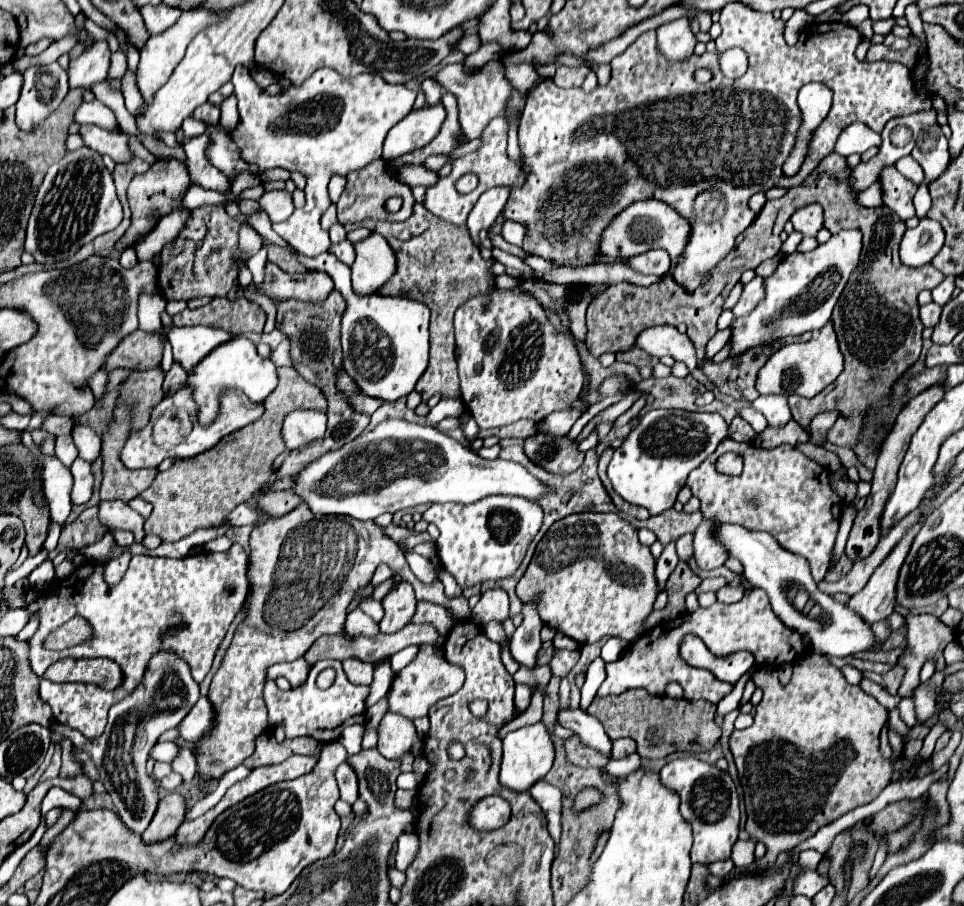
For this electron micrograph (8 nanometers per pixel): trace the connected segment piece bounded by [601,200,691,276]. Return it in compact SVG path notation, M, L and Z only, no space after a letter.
M641 200L625 208L625 212L621 212L621 216L617 216L617 220L613 220L613 224L609 224L609 228L603 232L601 256L631 258L631 256L645 254L653 248L663 248L671 256L671 276L673 276L673 270L679 258L683 256L689 236L691 236L691 224L677 210L669 208L665 202L659 200Z

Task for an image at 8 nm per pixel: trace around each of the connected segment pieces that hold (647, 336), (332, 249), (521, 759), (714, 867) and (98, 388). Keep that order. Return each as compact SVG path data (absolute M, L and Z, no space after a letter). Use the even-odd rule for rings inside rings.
M657 326L641 332L641 336L637 338L637 346L657 358L671 356L677 362L685 362L689 372L697 368L693 342L689 340L687 334L679 334L677 328L673 326Z
M343 240L343 242L339 242L339 244L331 244L327 252L333 254L333 256L337 256L337 258L339 258L343 264L347 264L347 266L353 264L353 244L351 244L349 240Z
M543 722L513 730L503 738L503 762L501 762L501 776L499 776L501 784L517 792L529 790L537 780L541 780L551 770L553 758L555 758L555 748Z
M727 859L724 861L717 861L714 863L709 864L708 869L709 872L719 878L725 879L729 871L734 868L734 863L731 859Z
M101 370L95 372L91 378L87 378L87 384L89 384L89 388L93 390L97 402L101 400L101 396L103 396L103 392L105 392L105 382L107 382L107 374L101 372Z

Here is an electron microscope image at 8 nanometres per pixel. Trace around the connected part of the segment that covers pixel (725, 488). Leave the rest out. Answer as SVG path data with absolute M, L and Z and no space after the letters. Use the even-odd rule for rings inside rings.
M725 438L717 450L689 474L687 486L693 496L699 498L705 518L739 524L753 532L769 532L785 550L809 562L815 582L821 582L831 570L843 500L829 486L829 470L803 456L795 446L783 444L773 450L755 450L751 444ZM723 450L743 454L745 466L741 476L725 476L715 470L715 462Z

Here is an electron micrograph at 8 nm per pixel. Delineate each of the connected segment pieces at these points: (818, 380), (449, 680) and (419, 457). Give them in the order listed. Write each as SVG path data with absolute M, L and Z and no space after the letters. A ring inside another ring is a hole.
M825 324L819 336L805 344L787 344L777 350L767 364L757 374L757 392L759 394L799 394L805 398L813 398L825 386L829 386L843 370L843 356L837 346L837 336L833 332L833 324Z
M423 644L419 646L417 656L413 658L413 662L409 662L393 680L393 686L389 690L389 710L391 712L401 714L409 720L415 718L423 718L427 716L431 704L435 704L437 700L443 700L451 694L455 694L463 682L465 682L465 670L457 664L449 664L441 654L439 654L441 646L439 644Z
M385 420L369 432L363 432L355 440L343 444L337 450L325 452L321 458L309 462L301 472L293 476L293 486L289 488L295 496L301 498L309 506L313 514L321 516L351 516L355 520L375 520L377 516L389 512L395 514L405 508L413 508L419 504L471 504L491 494L507 494L507 496L523 496L529 500L537 500L547 488L533 478L521 464L511 460L483 460L475 452L471 452L461 442L445 436L433 426L419 426L407 420Z

